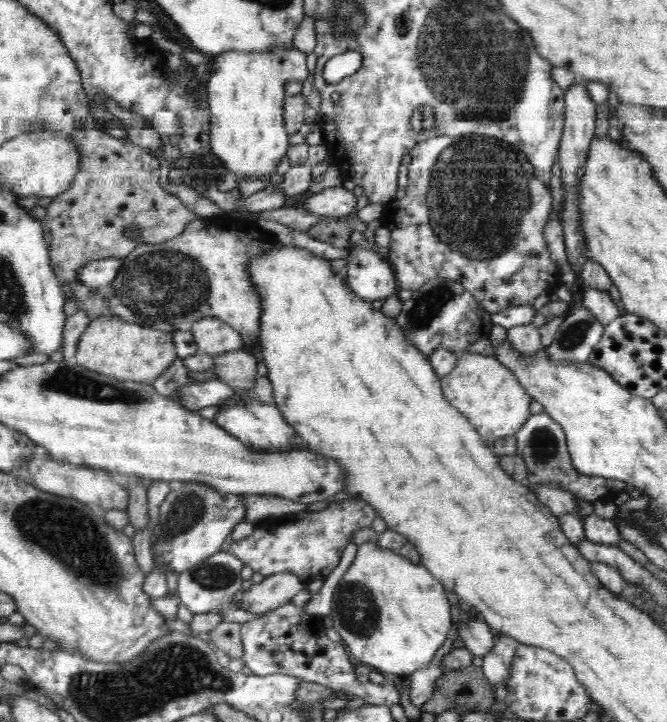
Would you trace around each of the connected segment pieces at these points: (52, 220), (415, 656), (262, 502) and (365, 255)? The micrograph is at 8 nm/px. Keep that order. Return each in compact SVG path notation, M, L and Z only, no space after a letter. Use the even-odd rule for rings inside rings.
M101 128L92 130L76 130L72 134L74 143L80 149L80 166L78 174L71 188L62 195L55 196L46 207L47 212L42 219L44 230L51 232L51 242L48 245L50 253L50 267L58 281L69 283L72 288L72 298L78 310L86 311L89 320L96 320L99 316L112 316L109 310L109 302L114 294L106 294L106 290L112 292L111 284L100 288L84 286L77 280L77 272L82 265L88 261L105 259L108 257L123 258L128 256L139 243L160 243L178 236L186 224L192 223L201 217L196 215L190 208L186 207L180 198L169 194L160 187L160 163L152 153L132 144L128 138L120 139L103 132ZM134 226L138 228L137 238L130 239L124 235L124 228Z
M366 542L358 546L356 558L339 581L334 590L333 609L329 615L334 630L342 636L341 642L346 646L347 652L351 652L350 656L354 660L370 666L372 670L387 673L391 678L412 675L417 670L428 667L436 650L448 638L453 624L450 617L451 604L441 580L434 577L422 563L412 564L390 549L378 548L374 542Z
M243 494L245 518L249 523L257 523L265 517L306 511L307 504L276 495Z
M354 230L350 242L353 249L345 269L352 291L360 299L389 299L398 290L392 263L376 253L377 247L364 237L363 232Z

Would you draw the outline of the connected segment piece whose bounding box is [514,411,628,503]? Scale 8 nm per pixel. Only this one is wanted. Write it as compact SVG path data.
M546 411L539 414L530 415L528 420L518 429L514 443L516 454L524 458L526 463L526 476L528 488L534 492L538 485L552 485L558 489L572 493L577 500L594 503L596 500L606 496L608 492L619 493L628 486L628 483L598 475L587 475L574 468L570 453L567 447L567 440L562 428Z

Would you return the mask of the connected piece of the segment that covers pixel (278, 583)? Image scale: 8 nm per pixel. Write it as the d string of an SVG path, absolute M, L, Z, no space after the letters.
M291 573L265 577L244 592L240 609L253 614L263 614L290 602L306 588L306 584Z

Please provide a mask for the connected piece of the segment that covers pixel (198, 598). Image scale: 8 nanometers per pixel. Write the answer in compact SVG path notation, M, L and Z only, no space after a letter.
M219 551L189 571L179 574L178 597L182 604L194 614L208 613L216 609L223 608L232 601L233 596L242 589L243 579L240 577L243 565L228 552Z

